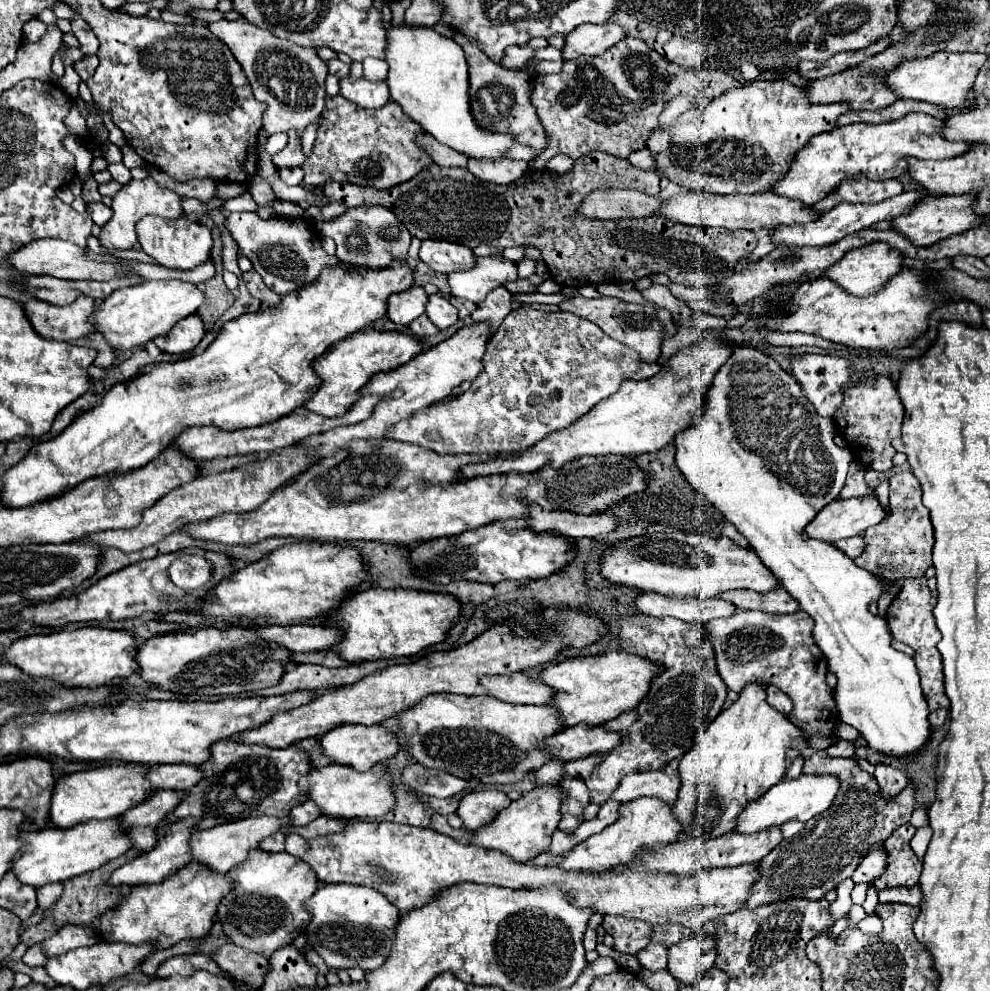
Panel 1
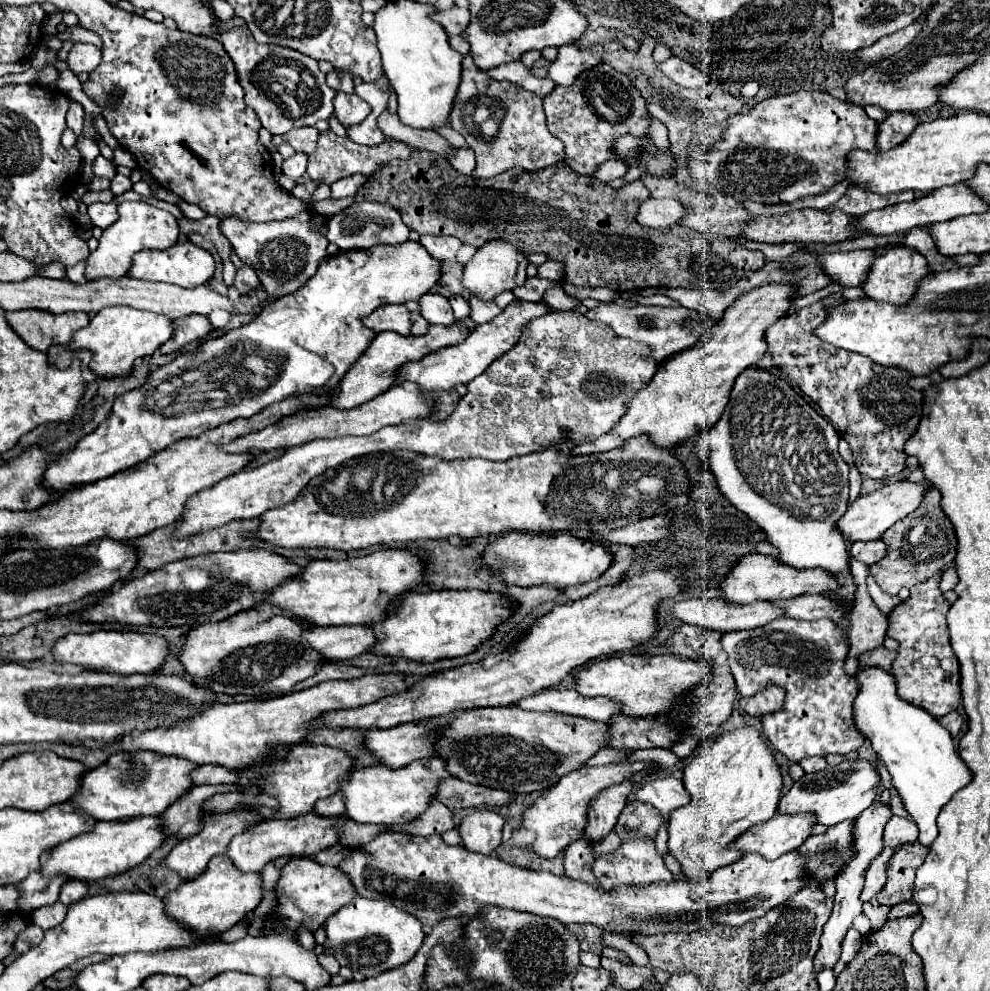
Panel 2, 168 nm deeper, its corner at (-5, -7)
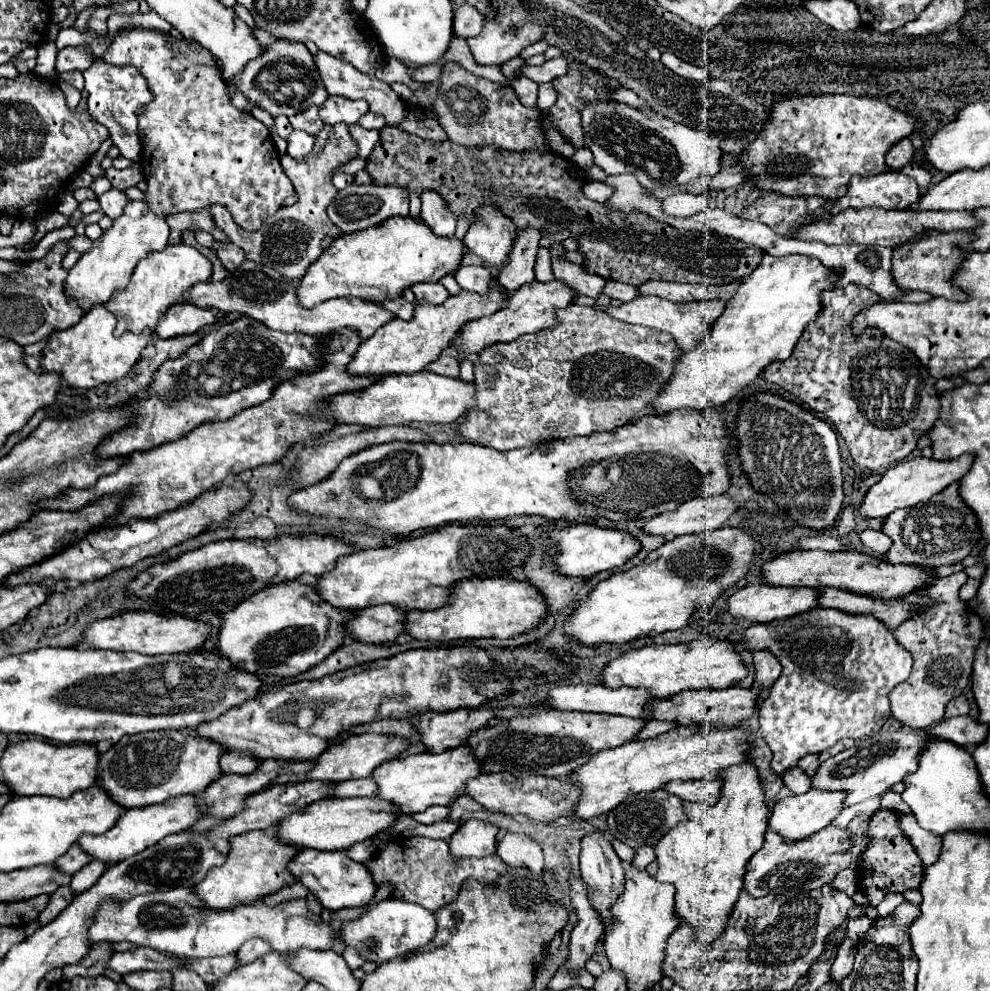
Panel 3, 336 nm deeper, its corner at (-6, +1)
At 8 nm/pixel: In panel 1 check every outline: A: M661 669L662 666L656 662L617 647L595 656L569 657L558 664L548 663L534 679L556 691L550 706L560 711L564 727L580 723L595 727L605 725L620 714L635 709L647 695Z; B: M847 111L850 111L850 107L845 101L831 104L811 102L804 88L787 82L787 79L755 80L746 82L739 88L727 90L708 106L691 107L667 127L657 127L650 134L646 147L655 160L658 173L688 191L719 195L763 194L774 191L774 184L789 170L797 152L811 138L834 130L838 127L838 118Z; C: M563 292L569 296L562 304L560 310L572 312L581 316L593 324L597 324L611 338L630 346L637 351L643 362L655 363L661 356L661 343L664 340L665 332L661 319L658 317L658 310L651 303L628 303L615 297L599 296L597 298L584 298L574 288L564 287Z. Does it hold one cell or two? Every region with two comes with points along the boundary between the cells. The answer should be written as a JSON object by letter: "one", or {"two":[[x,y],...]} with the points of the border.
{"A":"one","B":"one","C":"one"}

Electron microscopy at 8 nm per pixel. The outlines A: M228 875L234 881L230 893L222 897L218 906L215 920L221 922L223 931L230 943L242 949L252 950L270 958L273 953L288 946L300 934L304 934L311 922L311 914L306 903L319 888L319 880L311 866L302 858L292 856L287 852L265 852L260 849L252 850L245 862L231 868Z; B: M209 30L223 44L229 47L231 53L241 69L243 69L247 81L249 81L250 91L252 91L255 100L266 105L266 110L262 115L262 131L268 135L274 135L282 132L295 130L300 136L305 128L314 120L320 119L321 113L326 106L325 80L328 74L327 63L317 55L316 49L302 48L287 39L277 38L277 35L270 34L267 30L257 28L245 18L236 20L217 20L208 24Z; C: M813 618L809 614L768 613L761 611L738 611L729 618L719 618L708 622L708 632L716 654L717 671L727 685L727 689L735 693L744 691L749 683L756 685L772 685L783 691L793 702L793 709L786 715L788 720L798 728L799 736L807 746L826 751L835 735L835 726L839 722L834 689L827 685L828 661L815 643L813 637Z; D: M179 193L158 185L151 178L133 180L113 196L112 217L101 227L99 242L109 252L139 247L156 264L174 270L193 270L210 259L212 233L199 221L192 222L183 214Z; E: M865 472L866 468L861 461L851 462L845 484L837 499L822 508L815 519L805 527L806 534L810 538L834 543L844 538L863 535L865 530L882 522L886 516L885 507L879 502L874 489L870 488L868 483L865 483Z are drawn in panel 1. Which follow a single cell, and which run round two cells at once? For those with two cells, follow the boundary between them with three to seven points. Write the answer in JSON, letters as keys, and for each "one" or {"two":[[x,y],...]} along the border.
{"A":"one","B":"one","C":"one","D":{"two":[[183,215],[171,220],[151,214],[145,215],[135,225],[137,245]]},"E":{"two":[[873,493],[860,496],[846,496],[844,498],[838,497]]}}

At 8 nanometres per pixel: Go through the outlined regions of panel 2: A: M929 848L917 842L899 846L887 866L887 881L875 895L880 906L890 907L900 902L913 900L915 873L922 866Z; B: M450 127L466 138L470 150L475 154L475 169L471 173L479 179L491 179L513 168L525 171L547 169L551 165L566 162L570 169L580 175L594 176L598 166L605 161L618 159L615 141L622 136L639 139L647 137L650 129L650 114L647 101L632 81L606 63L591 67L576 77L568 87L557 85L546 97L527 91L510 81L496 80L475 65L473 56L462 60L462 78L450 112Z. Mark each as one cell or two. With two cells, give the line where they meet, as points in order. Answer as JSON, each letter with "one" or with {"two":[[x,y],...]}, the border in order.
{"A":"one","B":{"two":[[543,98],[542,108],[545,114],[547,129],[562,142],[564,161]]}}

